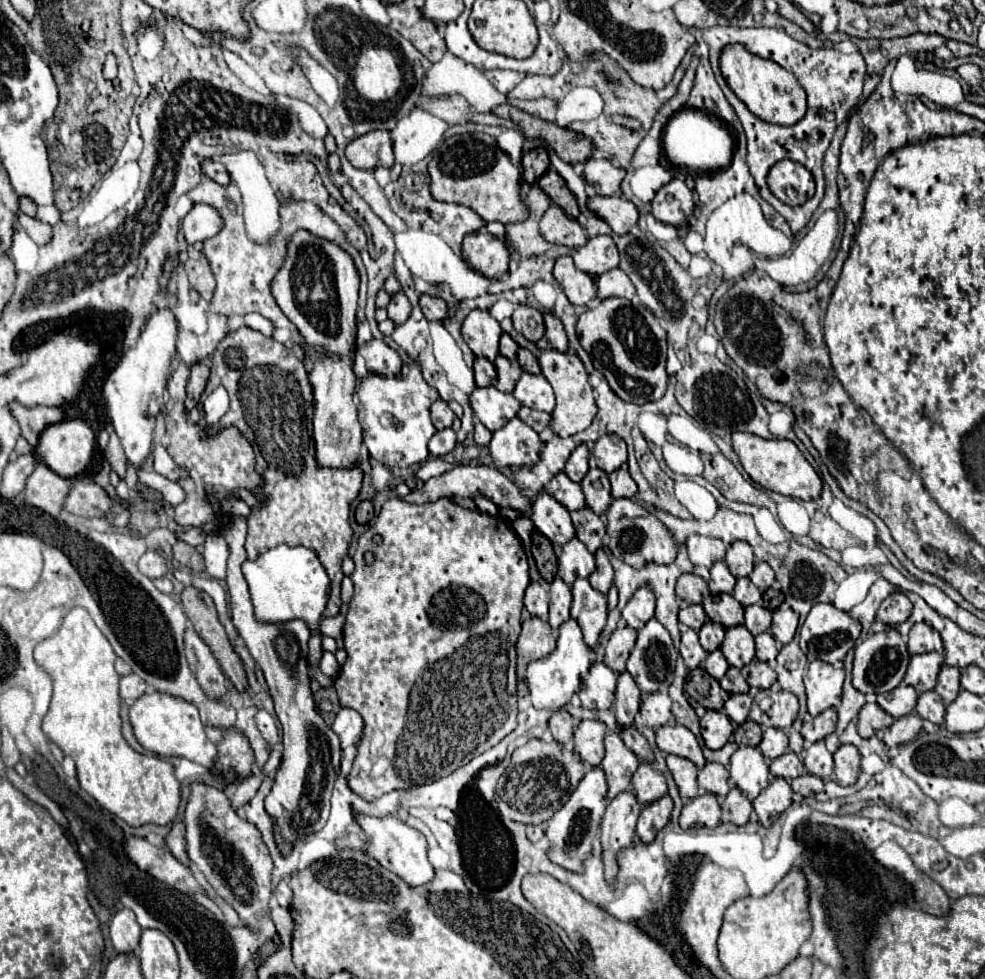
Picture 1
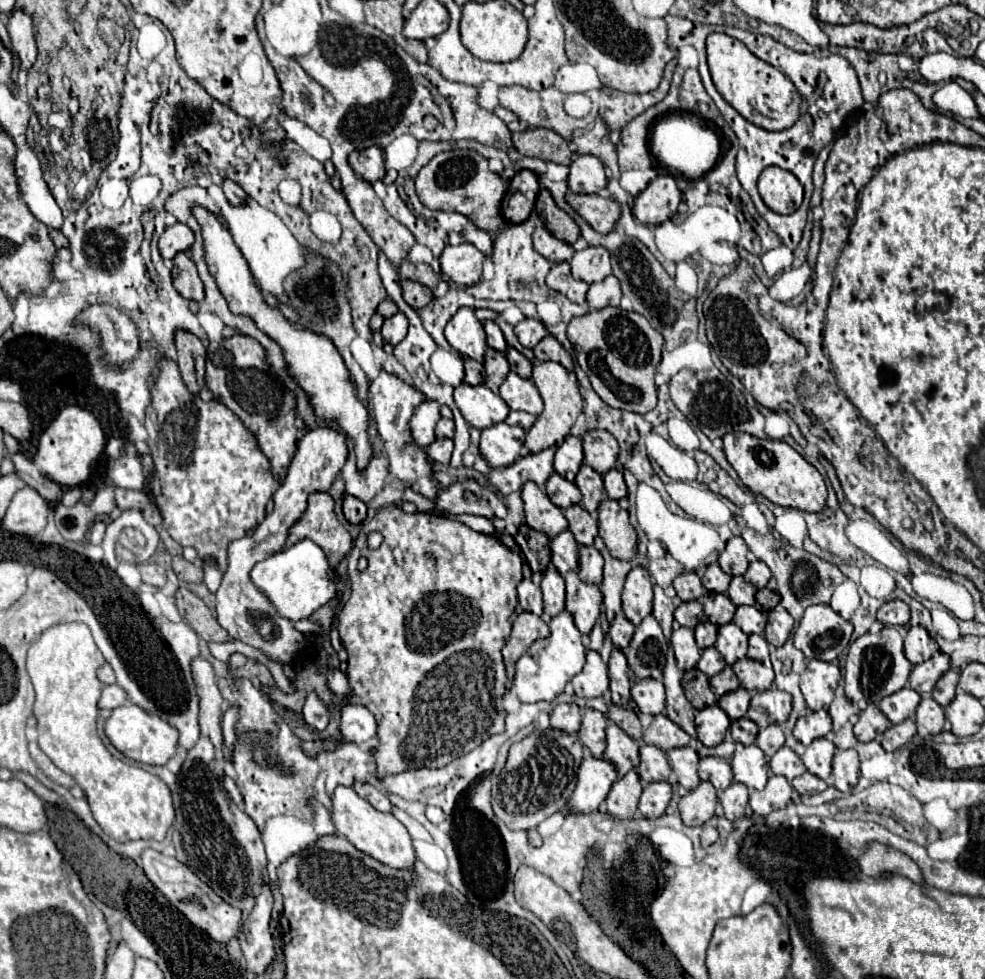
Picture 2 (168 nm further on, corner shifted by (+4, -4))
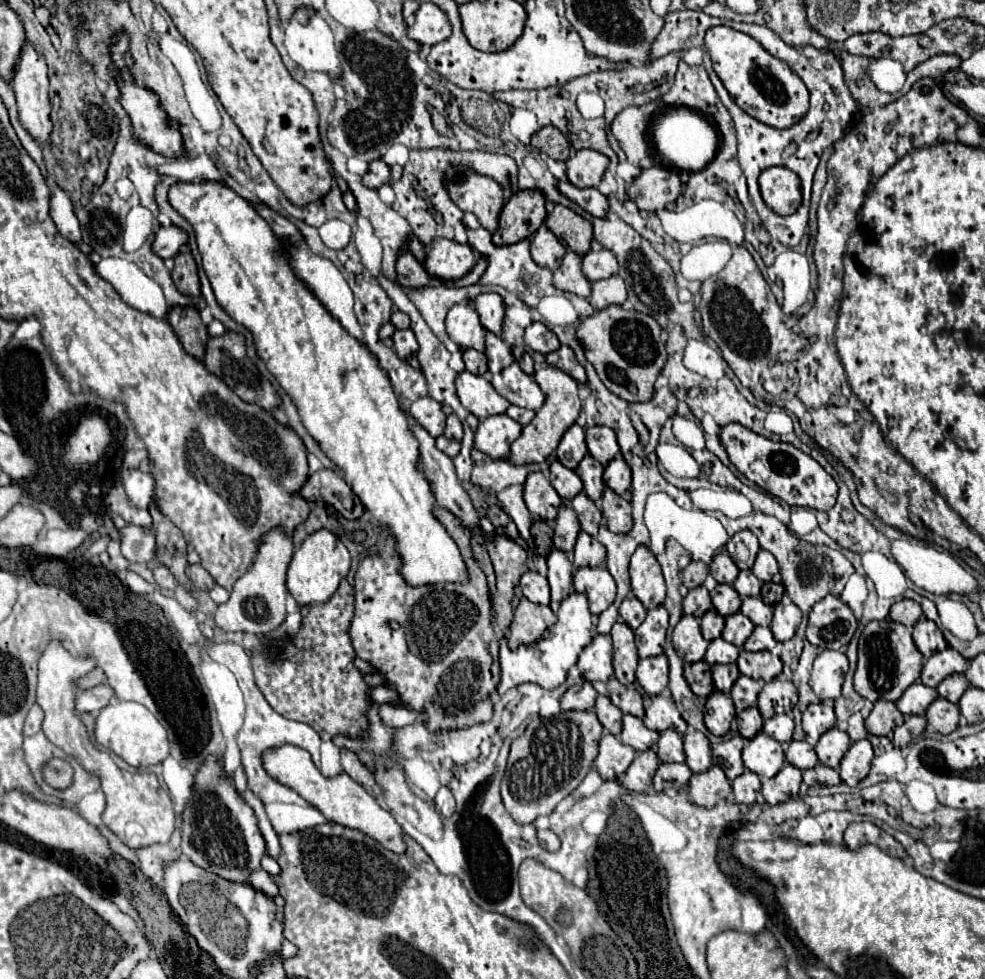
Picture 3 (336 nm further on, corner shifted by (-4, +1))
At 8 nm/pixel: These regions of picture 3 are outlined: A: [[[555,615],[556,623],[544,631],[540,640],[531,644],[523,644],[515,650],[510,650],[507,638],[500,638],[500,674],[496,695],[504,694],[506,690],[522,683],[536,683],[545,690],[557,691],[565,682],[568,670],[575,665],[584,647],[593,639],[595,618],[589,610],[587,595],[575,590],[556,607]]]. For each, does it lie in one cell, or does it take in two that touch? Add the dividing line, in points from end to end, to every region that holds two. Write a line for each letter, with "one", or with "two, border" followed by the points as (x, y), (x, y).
A: one

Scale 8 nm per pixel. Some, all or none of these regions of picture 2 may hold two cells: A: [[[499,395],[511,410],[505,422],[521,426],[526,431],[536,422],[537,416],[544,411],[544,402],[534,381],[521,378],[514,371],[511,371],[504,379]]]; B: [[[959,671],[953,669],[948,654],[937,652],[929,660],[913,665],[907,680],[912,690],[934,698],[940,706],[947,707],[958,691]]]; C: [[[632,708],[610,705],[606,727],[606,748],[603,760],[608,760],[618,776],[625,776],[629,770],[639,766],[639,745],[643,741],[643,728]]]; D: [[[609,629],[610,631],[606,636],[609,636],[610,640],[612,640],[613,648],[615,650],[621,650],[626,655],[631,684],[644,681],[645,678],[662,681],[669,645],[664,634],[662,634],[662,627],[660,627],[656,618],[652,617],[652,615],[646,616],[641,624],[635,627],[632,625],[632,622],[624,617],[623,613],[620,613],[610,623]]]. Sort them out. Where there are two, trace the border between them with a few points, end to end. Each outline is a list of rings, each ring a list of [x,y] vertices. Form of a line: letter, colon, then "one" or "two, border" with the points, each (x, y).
A: two, border (511, 411), (522, 410), (536, 416)
B: two, border (951, 668), (935, 682), (930, 695)
C: two, border (609, 721), (613, 721), (639, 744)
D: two, border (635, 627), (630, 640), (625, 652)

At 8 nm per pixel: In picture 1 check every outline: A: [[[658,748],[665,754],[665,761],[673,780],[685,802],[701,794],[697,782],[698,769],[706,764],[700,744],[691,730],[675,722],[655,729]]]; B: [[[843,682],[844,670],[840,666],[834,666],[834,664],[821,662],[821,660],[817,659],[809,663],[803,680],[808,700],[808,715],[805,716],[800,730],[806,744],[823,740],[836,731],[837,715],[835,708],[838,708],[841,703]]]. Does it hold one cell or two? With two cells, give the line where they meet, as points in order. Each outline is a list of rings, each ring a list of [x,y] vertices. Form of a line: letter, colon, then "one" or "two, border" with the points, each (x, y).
A: two, border (665, 754), (673, 753), (687, 757), (698, 768)
B: two, border (834, 709), (827, 707), (816, 715), (807, 715)

